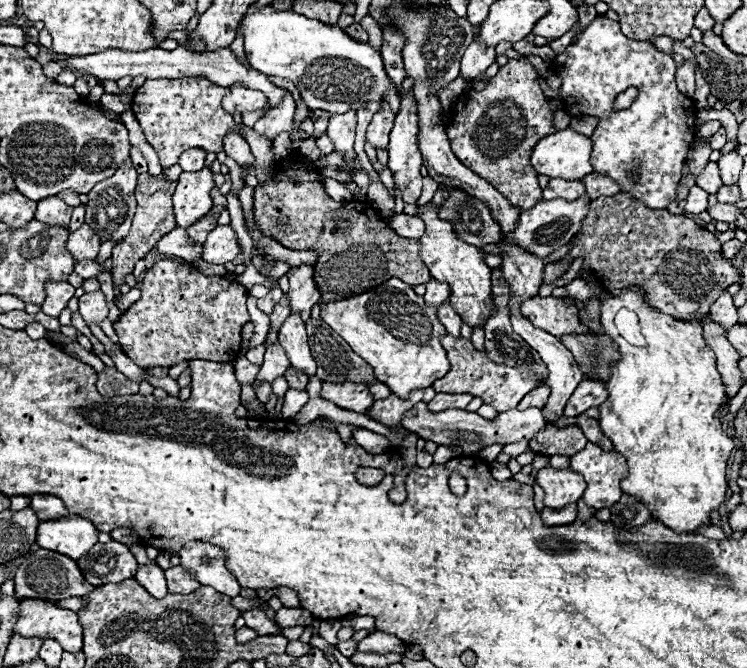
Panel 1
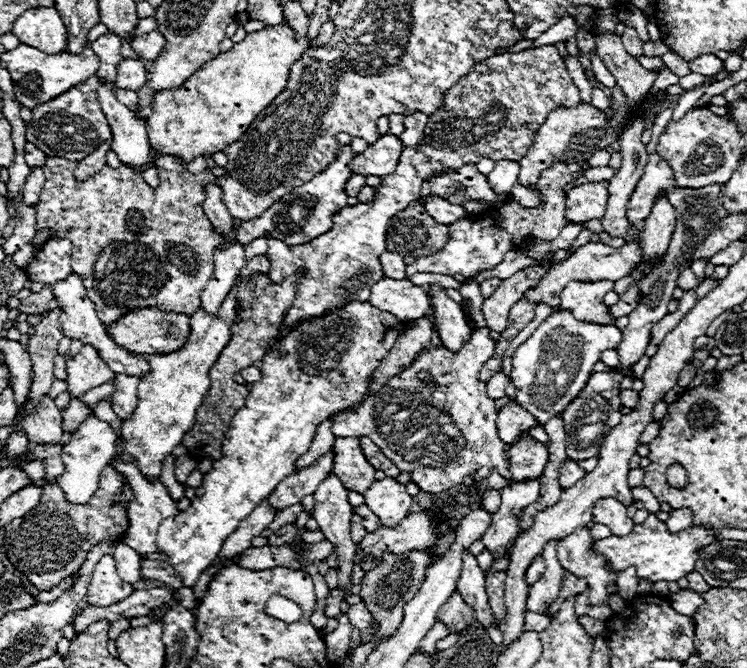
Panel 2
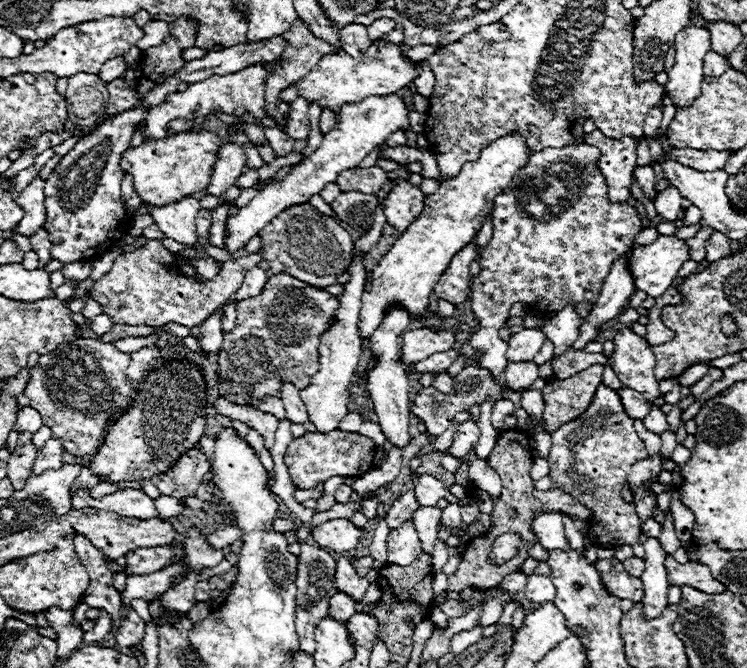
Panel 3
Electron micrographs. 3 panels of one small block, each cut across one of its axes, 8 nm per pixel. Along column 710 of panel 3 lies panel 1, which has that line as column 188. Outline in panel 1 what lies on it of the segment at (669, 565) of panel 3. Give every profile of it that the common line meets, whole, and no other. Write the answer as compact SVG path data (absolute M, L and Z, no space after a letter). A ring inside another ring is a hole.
M172 566L164 574L168 582L168 592L194 592L194 588L200 586L182 566Z

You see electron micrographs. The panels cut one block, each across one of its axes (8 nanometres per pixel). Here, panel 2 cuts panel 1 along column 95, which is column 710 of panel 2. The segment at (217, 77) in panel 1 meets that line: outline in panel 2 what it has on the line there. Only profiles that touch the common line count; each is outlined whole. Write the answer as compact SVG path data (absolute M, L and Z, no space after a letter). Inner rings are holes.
M704 54L690 62L690 70L696 74L702 74L702 76L714 76L722 68L724 68L724 62L720 58L716 58L714 54Z

